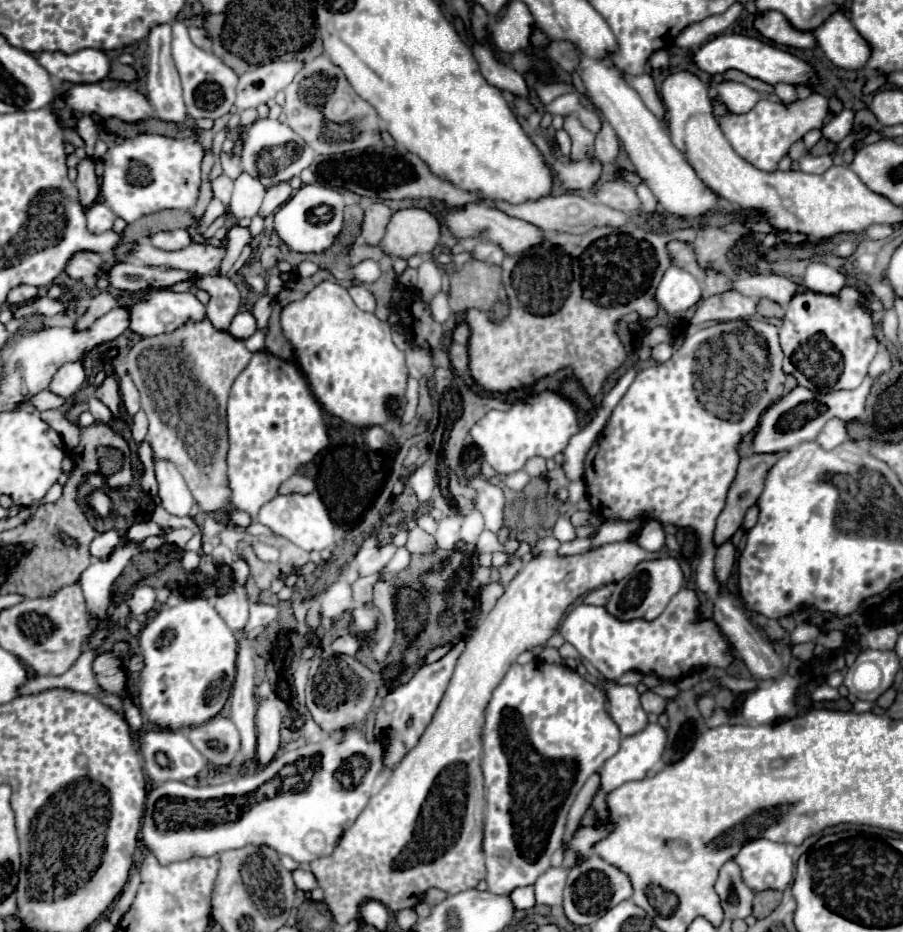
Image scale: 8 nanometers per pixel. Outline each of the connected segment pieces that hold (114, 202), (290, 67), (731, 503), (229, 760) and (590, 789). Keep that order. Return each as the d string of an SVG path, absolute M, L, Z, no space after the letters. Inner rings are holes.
M138 135L108 147L104 155L102 199L126 223L162 209L192 209L200 191L200 163L204 149L192 139L170 139L162 135Z
M272 61L270 65L260 65L254 71L248 71L240 77L236 107L238 111L258 107L272 99L278 91L282 91L294 75L300 71L302 63L286 63L286 61Z
M754 453L748 457L742 457L738 475L728 491L726 507L722 509L718 521L716 521L716 533L714 543L720 545L726 539L730 539L736 529L742 525L742 519L746 515L746 509L756 503L764 489L766 473L772 469L774 461L778 461L782 453Z
M214 717L206 721L202 727L190 727L188 737L192 745L218 767L228 767L234 763L240 745L240 733L232 719ZM210 743L210 745L208 745Z
M592 775L592 777L586 781L586 785L580 789L580 793L578 793L578 797L576 797L576 801L574 801L572 809L570 809L570 815L568 815L568 825L566 825L564 843L572 837L574 829L578 827L578 823L580 823L582 817L586 815L586 811L588 811L588 807L590 807L590 801L592 801L592 795L594 795L596 789L598 789L598 781L600 781L598 775Z

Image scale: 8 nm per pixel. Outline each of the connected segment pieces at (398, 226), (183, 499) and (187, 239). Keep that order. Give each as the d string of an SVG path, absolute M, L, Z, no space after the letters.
M402 209L390 217L380 247L390 257L408 259L410 255L428 255L440 239L440 225L426 209Z
M156 461L154 471L158 481L160 507L164 507L170 515L176 515L176 517L190 515L194 499L176 465L170 461Z
M176 229L176 231L160 231L150 237L150 241L162 249L162 251L178 251L188 245L192 245L192 237L186 229Z

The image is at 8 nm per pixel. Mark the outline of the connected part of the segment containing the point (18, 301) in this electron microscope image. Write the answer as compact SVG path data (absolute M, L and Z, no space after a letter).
M18 285L8 293L8 303L10 305L22 305L30 299L34 299L38 293L38 287L30 287L30 285Z

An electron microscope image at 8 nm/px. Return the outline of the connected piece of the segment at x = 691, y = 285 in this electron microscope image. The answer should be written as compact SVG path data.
M670 267L664 273L654 295L658 307L664 309L670 317L688 311L700 301L700 297L702 297L702 287L698 279L686 273L686 269L678 269L678 267Z

